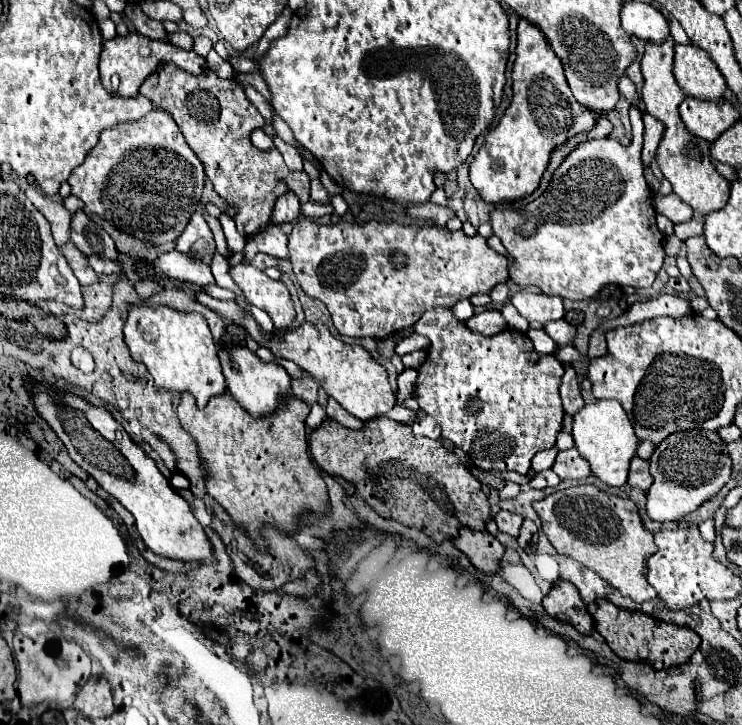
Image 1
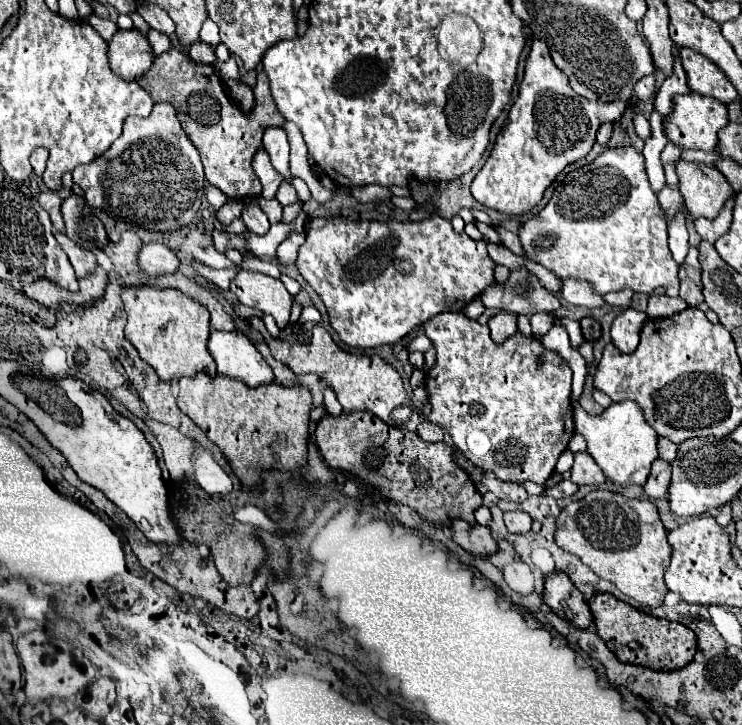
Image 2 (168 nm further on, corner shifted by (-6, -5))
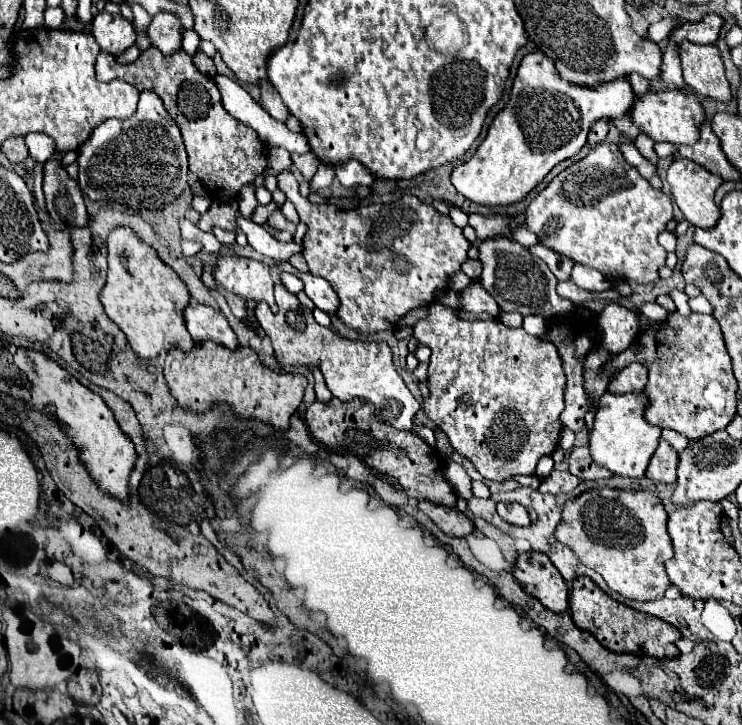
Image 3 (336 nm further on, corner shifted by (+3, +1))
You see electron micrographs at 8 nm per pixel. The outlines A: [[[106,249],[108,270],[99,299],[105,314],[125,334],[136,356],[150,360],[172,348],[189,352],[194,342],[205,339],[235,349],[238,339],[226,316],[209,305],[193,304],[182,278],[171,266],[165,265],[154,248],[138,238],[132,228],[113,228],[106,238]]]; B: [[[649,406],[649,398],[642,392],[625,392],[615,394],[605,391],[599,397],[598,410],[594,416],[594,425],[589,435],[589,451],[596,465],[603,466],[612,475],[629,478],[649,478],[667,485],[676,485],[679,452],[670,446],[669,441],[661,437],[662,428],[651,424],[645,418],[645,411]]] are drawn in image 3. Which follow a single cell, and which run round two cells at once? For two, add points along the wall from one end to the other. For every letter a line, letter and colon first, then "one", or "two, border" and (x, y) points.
A: two, border (192, 303), (190, 302), (182, 310), (182, 317), (189, 336), (194, 341)
B: two, border (662, 437), (648, 461), (645, 476)

